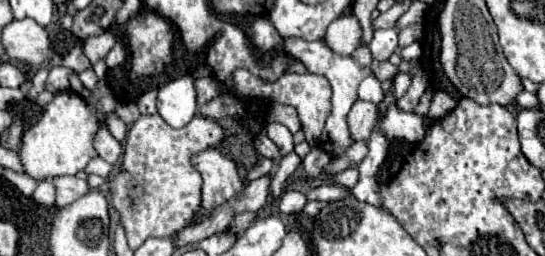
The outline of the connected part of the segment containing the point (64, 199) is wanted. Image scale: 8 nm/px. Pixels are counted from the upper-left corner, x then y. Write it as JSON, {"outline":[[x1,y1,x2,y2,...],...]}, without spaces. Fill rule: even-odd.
{"outline":[[58,176,58,178,52,178,52,184,56,188,56,204,58,206,68,206,78,196,82,196,90,190,88,182,78,176]]}

